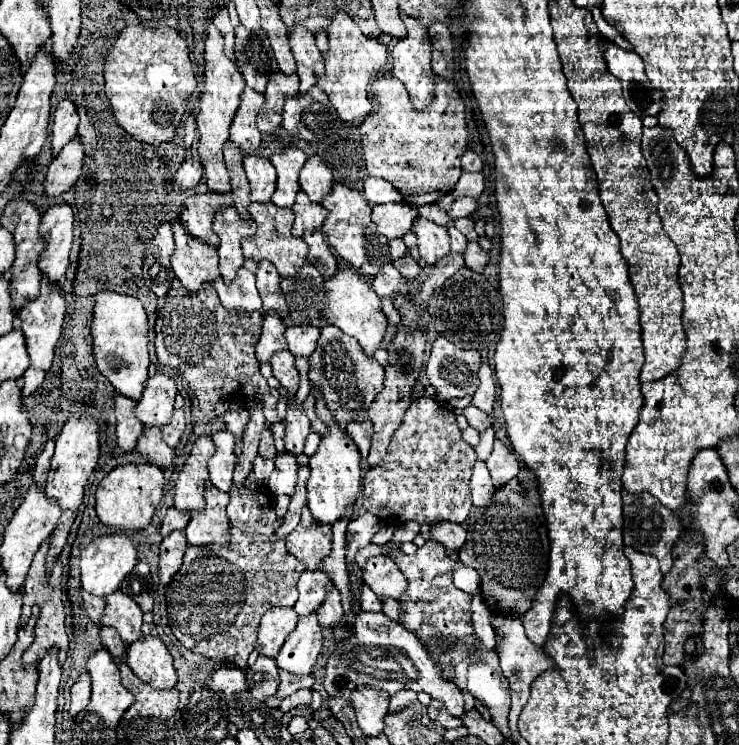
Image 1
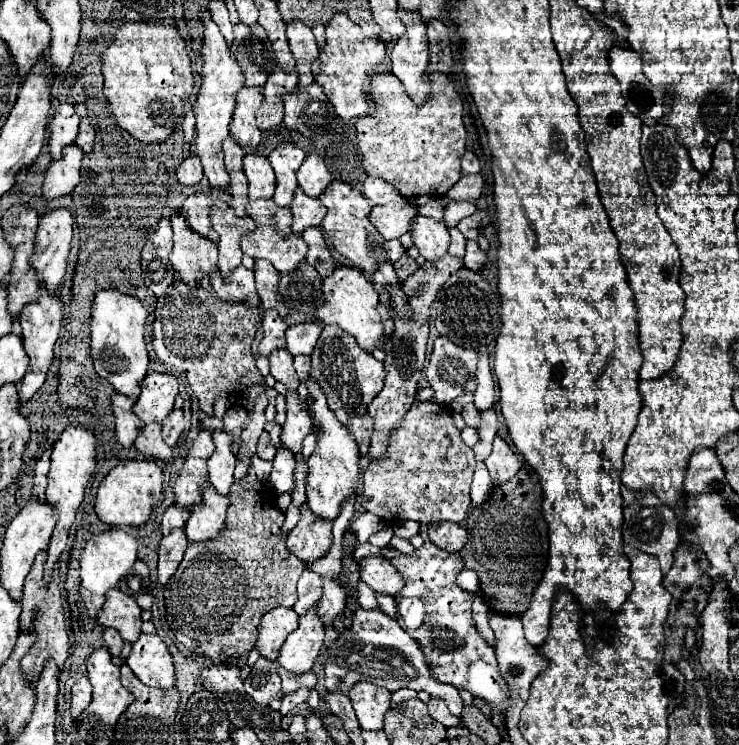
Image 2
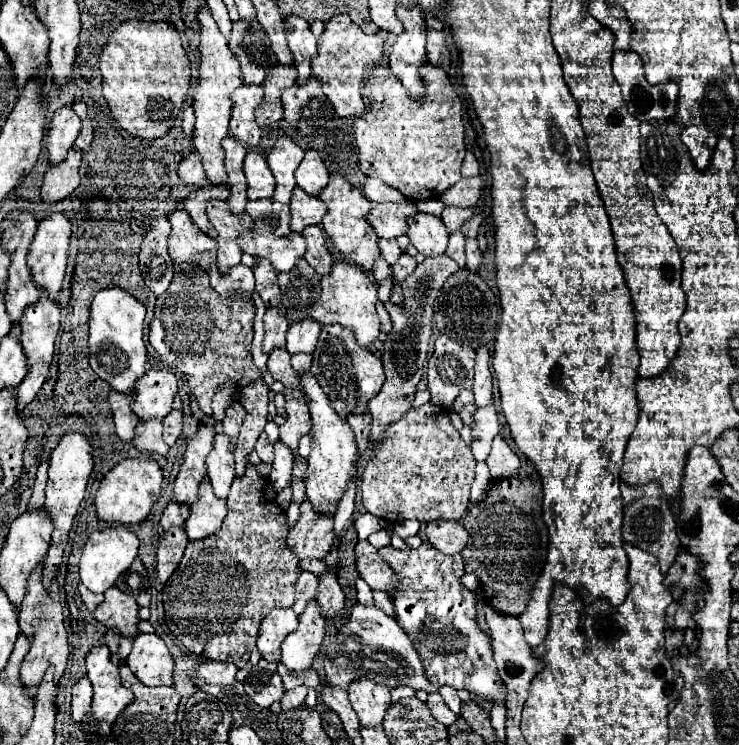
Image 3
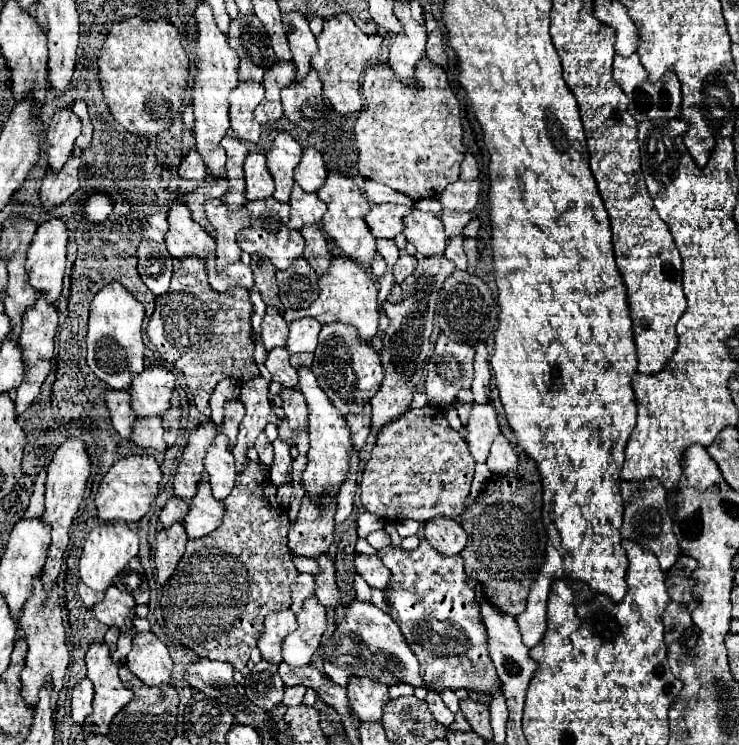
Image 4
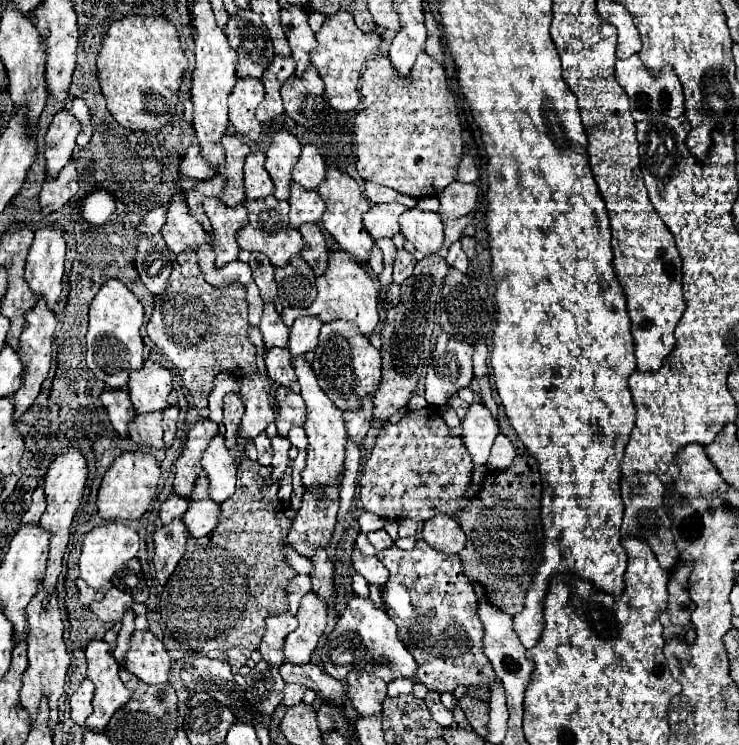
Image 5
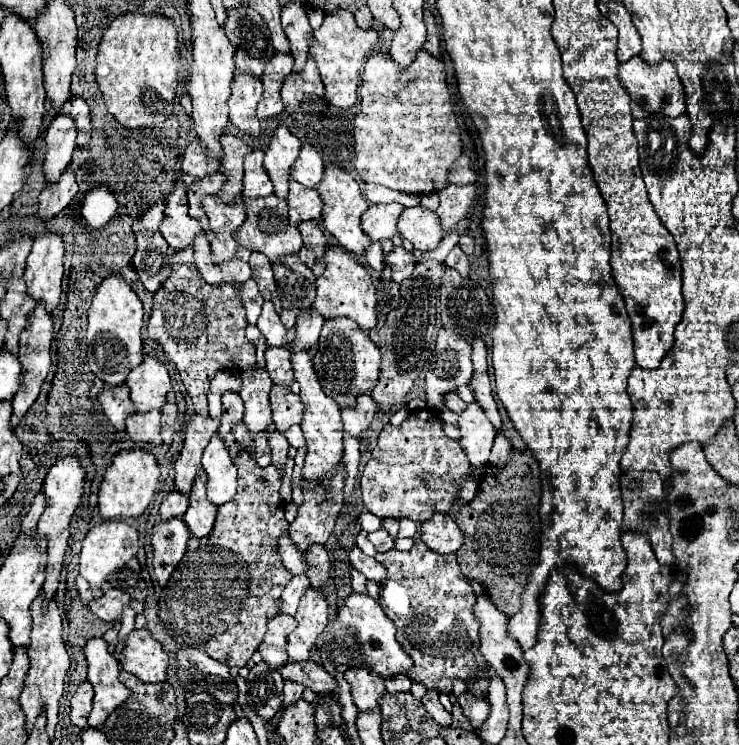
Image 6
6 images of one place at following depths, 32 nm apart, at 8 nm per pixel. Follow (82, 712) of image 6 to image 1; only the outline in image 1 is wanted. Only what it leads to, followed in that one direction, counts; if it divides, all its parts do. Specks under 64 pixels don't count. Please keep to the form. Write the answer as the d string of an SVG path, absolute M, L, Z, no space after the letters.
M82 674L74 682L74 686L70 688L70 698L72 698L70 714L78 716L78 712L82 712L88 706L88 702L90 702L90 676L88 674Z

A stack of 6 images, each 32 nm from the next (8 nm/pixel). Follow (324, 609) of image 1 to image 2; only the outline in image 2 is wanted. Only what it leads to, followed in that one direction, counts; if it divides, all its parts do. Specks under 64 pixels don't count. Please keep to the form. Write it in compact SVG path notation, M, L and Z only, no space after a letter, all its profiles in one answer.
M334 578L322 580L322 596L320 596L318 612L326 626L330 626L342 614L342 610L346 606L344 598L346 598L346 592Z

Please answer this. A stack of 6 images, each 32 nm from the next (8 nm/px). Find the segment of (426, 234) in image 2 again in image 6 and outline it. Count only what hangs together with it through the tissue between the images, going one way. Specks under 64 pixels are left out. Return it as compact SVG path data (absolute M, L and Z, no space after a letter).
M414 206L414 208L404 208L400 218L398 218L398 232L414 244L416 250L426 252L434 250L442 236L440 236L440 220L436 212Z

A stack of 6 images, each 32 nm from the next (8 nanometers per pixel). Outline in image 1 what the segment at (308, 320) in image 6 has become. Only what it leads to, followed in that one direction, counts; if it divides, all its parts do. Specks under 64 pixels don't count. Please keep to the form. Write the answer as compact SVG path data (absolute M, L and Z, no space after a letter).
M292 326L286 328L288 350L292 356L310 356L316 348L316 340L320 336L320 328L316 326Z

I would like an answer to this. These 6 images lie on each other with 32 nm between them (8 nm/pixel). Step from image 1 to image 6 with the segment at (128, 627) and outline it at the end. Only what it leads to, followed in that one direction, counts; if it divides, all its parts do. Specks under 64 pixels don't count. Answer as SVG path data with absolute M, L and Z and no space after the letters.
M110 588L108 592L104 592L98 600L92 600L88 604L88 608L102 620L106 622L116 622L120 620L122 616L122 608L130 604L130 596L122 590L116 590L116 588Z

